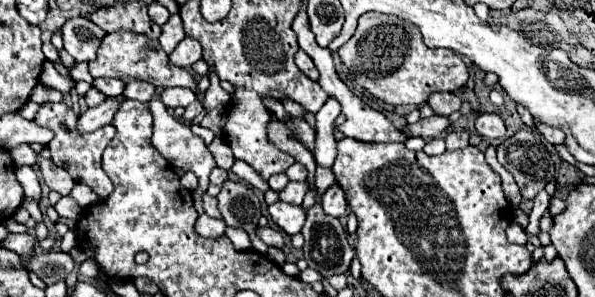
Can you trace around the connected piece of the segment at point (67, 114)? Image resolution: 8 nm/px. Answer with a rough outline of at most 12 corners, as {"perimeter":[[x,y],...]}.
{"perimeter":[[42,103],[34,123],[50,129],[52,161],[100,199],[112,191],[102,151],[114,125],[78,135],[78,115]]}

